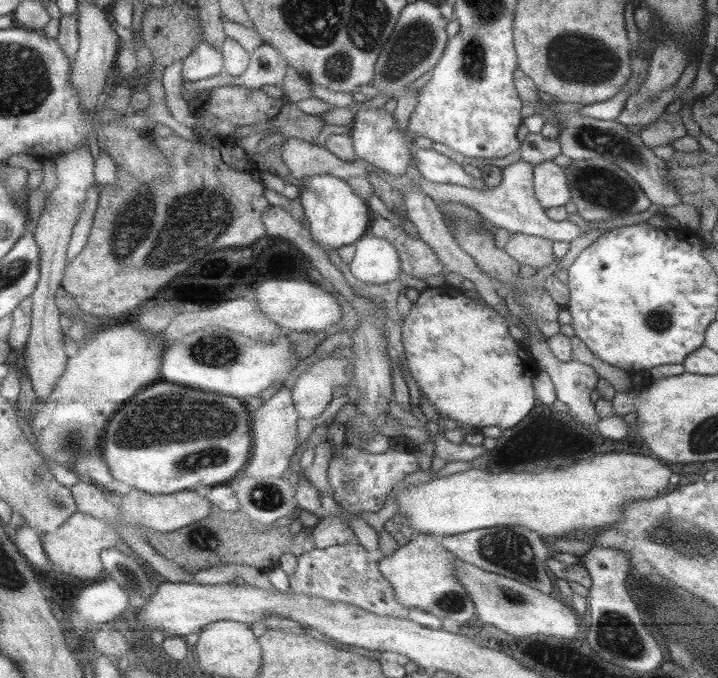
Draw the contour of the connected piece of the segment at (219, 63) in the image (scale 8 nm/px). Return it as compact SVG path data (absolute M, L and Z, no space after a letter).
M202 41L182 60L181 77L184 83L219 76L224 72L224 59L221 50L212 48Z

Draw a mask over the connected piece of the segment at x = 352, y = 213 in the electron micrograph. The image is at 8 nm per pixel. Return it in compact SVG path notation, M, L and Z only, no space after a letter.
M328 173L304 175L300 179L302 184L299 185L299 201L309 222L308 229L322 248L338 250L341 246L355 244L368 232L370 211L366 199L358 196L345 180Z

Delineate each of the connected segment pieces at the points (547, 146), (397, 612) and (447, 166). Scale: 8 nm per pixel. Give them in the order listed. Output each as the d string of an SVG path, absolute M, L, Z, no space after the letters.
M529 133L521 142L520 159L530 163L532 167L545 161L553 161L561 154L561 146L557 139L550 140L540 133Z
M356 536L346 544L328 548L315 548L297 556L297 565L289 576L289 589L293 594L323 598L332 604L351 604L376 616L408 618L408 609L396 598L392 584L382 574L378 562L370 560L368 551Z
M425 147L417 148L416 169L428 180L436 182L449 182L477 189L490 189L485 181L474 178L472 175L464 172L462 165L457 164L447 155L438 153L435 149L428 150Z

